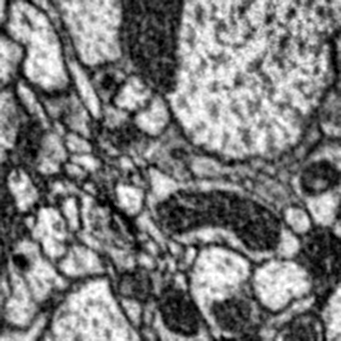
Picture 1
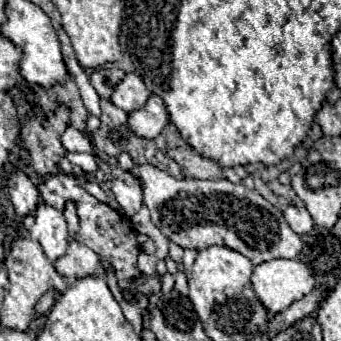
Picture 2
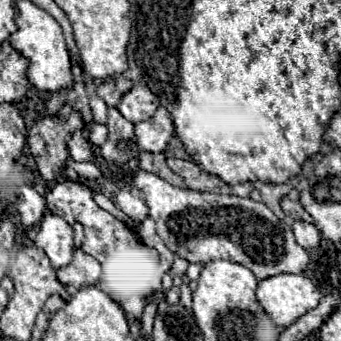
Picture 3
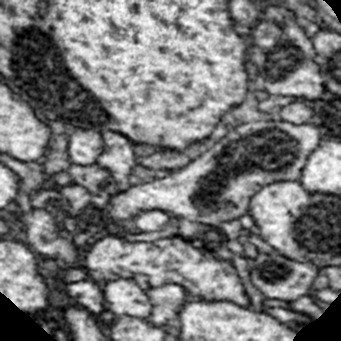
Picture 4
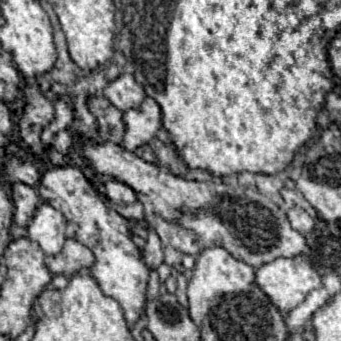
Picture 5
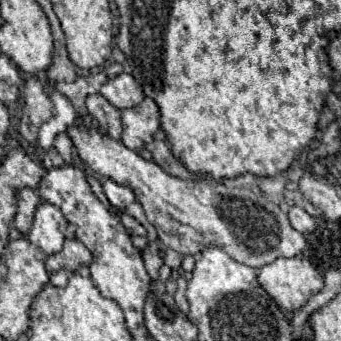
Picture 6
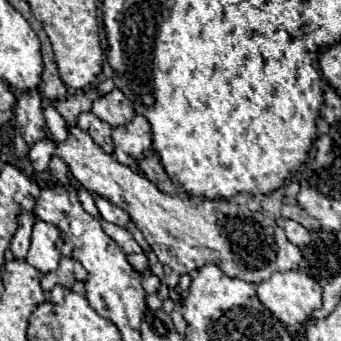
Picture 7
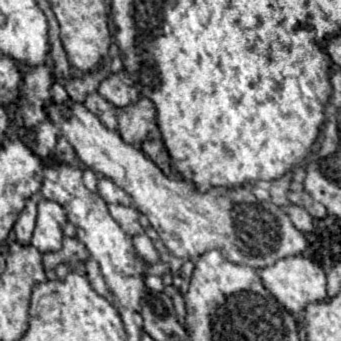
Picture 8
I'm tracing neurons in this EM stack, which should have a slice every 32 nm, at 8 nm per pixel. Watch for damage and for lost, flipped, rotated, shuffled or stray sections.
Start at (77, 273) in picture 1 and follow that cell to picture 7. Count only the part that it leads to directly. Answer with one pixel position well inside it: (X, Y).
(70, 270)

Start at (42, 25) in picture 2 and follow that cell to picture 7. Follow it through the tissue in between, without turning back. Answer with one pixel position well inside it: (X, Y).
(17, 57)

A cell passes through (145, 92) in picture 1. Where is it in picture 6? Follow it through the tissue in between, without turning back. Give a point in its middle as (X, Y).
(124, 92)

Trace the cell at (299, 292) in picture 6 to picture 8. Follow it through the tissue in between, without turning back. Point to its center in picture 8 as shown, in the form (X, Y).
(295, 282)

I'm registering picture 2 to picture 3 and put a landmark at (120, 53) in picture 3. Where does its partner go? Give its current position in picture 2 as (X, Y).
(110, 42)

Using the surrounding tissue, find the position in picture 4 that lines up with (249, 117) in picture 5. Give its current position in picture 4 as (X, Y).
(188, 77)

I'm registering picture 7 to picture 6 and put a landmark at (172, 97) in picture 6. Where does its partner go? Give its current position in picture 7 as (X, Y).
(165, 114)

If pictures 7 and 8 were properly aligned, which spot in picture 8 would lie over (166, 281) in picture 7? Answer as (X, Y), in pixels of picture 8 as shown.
(169, 264)

